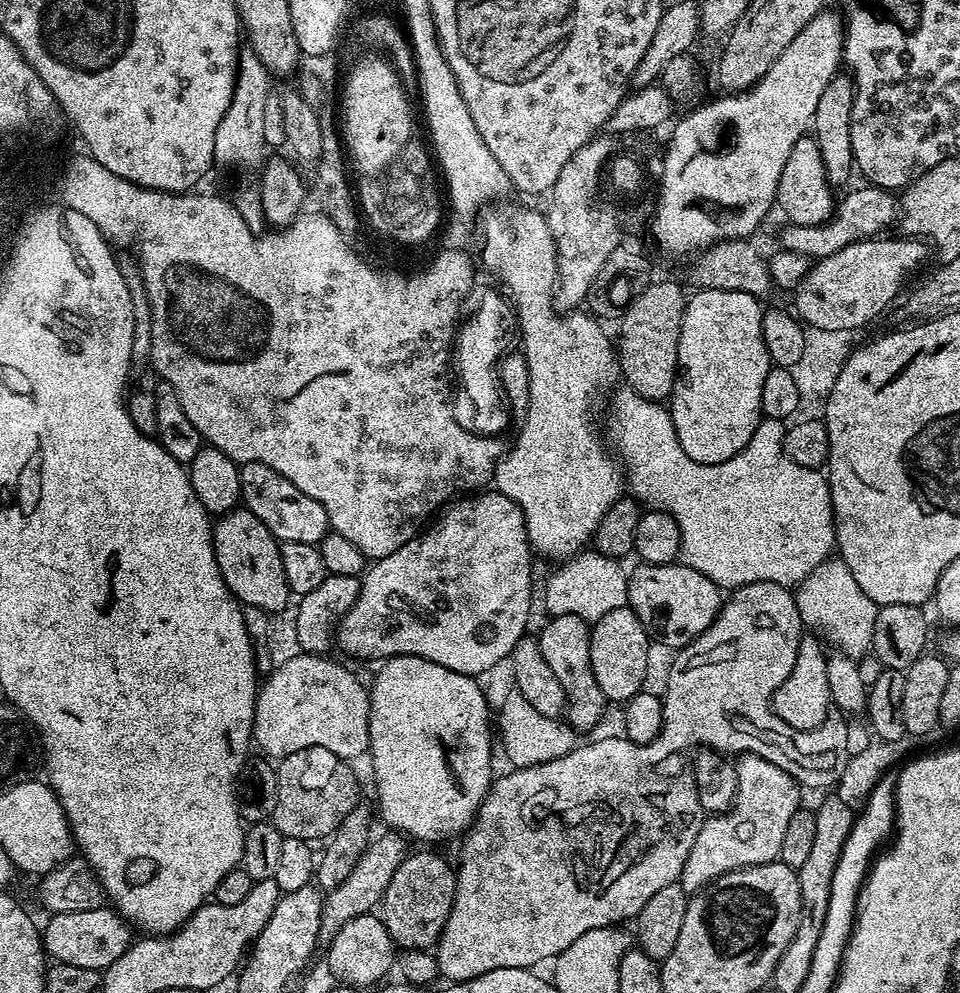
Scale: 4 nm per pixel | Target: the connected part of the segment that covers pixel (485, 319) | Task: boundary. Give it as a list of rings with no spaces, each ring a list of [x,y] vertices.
[[[478,284],[467,296],[454,348],[464,392],[474,408],[471,429],[482,436],[501,435],[512,418],[511,405],[499,382],[498,365],[516,335],[516,312],[511,301],[496,290]]]

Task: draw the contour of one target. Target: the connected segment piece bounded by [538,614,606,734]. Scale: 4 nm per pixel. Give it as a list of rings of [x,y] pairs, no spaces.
[[[574,614],[554,616],[549,624],[538,633],[542,658],[546,658],[546,666],[554,670],[554,678],[562,682],[566,701],[566,720],[577,733],[588,732],[604,716],[606,701],[598,686],[598,678],[594,678],[594,670],[590,666],[590,624]]]

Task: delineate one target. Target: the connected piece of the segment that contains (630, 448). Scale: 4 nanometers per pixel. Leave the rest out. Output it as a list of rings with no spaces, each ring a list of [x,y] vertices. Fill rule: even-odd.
[[[631,390],[623,391],[617,391],[611,397],[611,400],[613,399],[612,440],[616,443],[617,449],[615,448],[615,451],[622,461],[623,471],[626,473],[627,491],[641,505],[657,512],[670,514],[674,518],[674,522],[678,522],[678,530],[680,531],[679,559],[682,563],[694,570],[698,570],[698,574],[706,574],[706,578],[710,578],[710,582],[714,582],[720,589],[735,590],[742,586],[750,586],[754,582],[774,582],[775,584],[783,584],[785,586],[798,586],[815,568],[820,567],[833,555],[836,546],[836,527],[834,526],[828,477],[821,469],[798,466],[798,462],[794,462],[784,453],[785,421],[761,419],[759,426],[756,427],[756,433],[750,438],[750,442],[742,451],[734,454],[734,458],[730,458],[726,462],[718,462],[717,464],[699,464],[689,458],[686,450],[682,450],[682,446],[678,442],[678,434],[674,430],[672,413],[663,403],[642,398],[637,392]]]

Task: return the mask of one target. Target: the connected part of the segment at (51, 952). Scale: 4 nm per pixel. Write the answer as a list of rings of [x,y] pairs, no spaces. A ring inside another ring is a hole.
[[[108,906],[74,910],[70,914],[58,912],[47,919],[48,925],[42,928],[44,951],[58,964],[82,966],[86,970],[100,972],[111,966],[117,958],[122,958],[122,954],[126,954],[128,947],[134,943],[133,929],[128,921]]]

